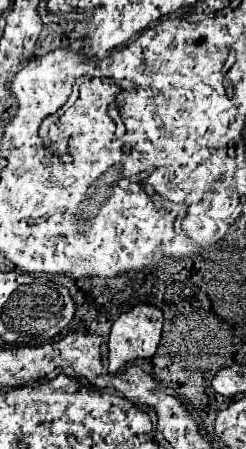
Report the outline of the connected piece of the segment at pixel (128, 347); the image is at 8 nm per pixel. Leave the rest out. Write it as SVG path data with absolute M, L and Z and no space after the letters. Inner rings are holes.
M138 305L122 313L110 331L108 371L118 373L130 361L152 357L160 343L162 323L162 311L152 305Z

